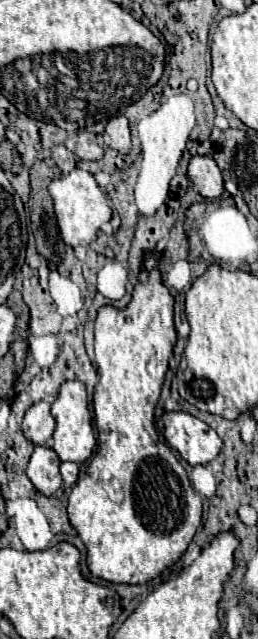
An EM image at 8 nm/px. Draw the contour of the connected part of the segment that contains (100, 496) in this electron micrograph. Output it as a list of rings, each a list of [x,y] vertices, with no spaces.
[[[141,266],[139,274],[137,274],[137,284],[133,286],[131,302],[125,308],[101,306],[99,316],[95,320],[95,362],[97,362],[97,372],[99,372],[99,384],[95,386],[95,394],[93,394],[93,412],[95,412],[95,426],[97,426],[97,432],[99,432],[99,446],[97,446],[97,452],[95,452],[91,464],[87,466],[85,474],[79,476],[75,488],[73,488],[71,496],[69,496],[67,512],[69,512],[69,520],[71,520],[73,528],[79,532],[81,540],[87,546],[87,566],[89,566],[91,574],[97,576],[97,578],[103,578],[107,582],[119,582],[119,584],[145,584],[145,582],[149,582],[151,578],[161,574],[169,564],[175,564],[181,558],[181,554],[187,550],[189,542],[193,540],[193,536],[195,536],[195,532],[197,532],[197,528],[201,524],[201,512],[203,512],[201,498],[191,488],[187,472],[185,472],[183,464],[173,456],[171,448],[161,446],[159,434],[157,434],[155,424],[153,424],[155,404],[159,400],[161,386],[163,386],[163,380],[165,380],[165,372],[169,368],[169,358],[173,356],[173,346],[177,342],[177,332],[175,332],[175,326],[173,326],[173,304],[175,304],[175,298],[171,296],[169,288],[163,286],[159,268],[155,266],[155,268],[147,270],[145,266]]]

